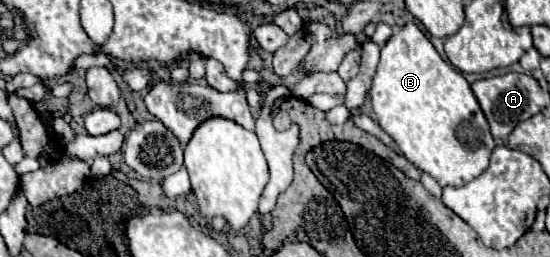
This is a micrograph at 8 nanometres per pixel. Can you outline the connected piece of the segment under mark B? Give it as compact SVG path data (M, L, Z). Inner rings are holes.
M410 22L402 26L382 48L374 84L370 88L370 98L380 128L396 142L400 154L408 158L420 172L430 174L442 188L464 186L488 168L488 160L496 144L490 134L490 126L484 120L480 104L472 94L466 78L450 62L444 62L440 58L436 48L416 24Z

